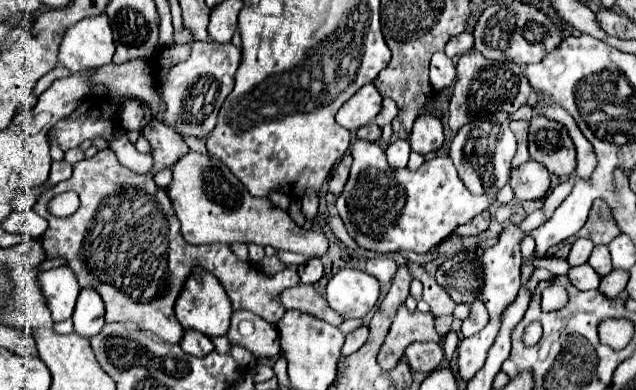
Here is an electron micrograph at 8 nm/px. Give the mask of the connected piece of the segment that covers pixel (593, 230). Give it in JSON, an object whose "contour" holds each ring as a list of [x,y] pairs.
{"contour":[[[596,199],[594,205],[592,205],[592,209],[590,209],[590,215],[588,215],[588,221],[584,223],[584,227],[575,235],[551,247],[547,251],[545,258],[552,257],[562,246],[573,244],[580,237],[592,239],[594,245],[598,245],[598,243],[600,245],[608,245],[616,235],[620,235],[620,227],[618,227],[616,219],[612,217],[612,209],[604,201]]]}

